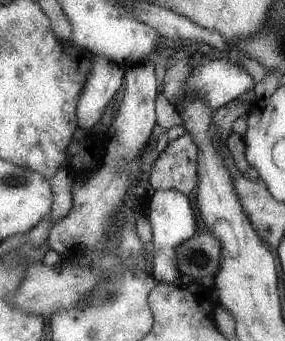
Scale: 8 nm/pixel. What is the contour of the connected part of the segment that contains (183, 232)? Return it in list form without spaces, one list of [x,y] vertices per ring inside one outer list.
[[[172,189],[155,190],[149,201],[148,220],[152,231],[152,260],[150,264],[150,274],[156,283],[177,282],[180,276],[178,265],[175,263],[175,250],[183,240],[190,239],[196,230],[194,224],[194,212],[190,208],[190,202],[186,195]]]

